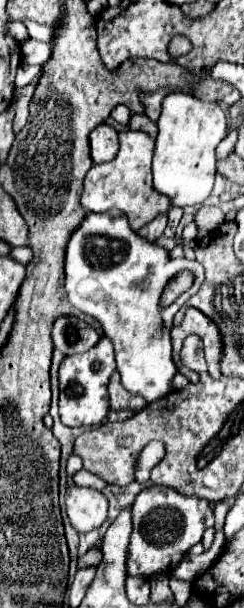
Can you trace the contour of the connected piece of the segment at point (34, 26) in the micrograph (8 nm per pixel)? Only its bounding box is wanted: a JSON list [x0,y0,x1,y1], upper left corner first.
[23,21,57,43]

